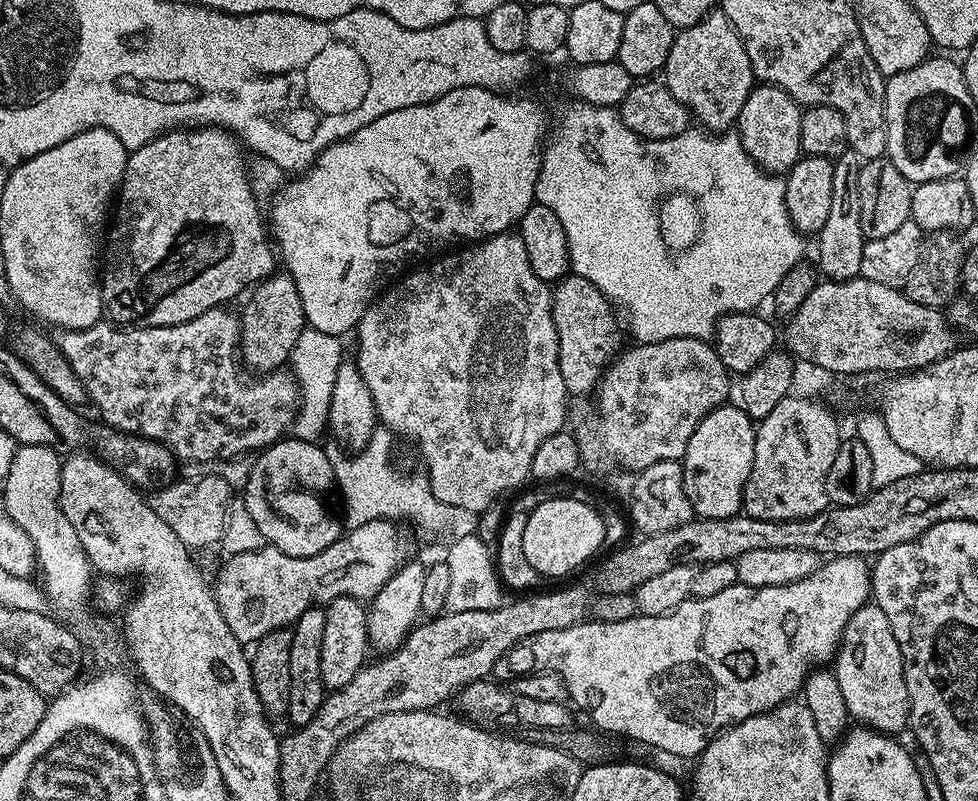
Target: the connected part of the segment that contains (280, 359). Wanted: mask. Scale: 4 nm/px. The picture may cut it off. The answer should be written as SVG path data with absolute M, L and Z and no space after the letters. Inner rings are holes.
M284 270L261 280L251 289L251 292L252 297L249 298L248 305L245 306L244 312L239 313L238 351L243 363L253 373L267 374L283 369L289 363L289 356L294 350L295 343L298 342L298 336L306 327L302 298L298 294L298 286Z

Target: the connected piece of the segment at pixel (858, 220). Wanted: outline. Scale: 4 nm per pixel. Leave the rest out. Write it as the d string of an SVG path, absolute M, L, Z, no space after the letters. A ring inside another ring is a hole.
M846 151L834 162L834 190L830 197L830 215L826 226L818 234L816 256L820 259L819 271L830 280L855 280L860 276L864 235L862 234L862 205L858 198L858 174L861 158L857 152Z

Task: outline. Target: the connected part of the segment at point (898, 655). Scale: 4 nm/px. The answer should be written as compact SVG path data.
M874 602L863 604L850 614L850 622L846 622L846 630L834 657L834 671L842 698L846 701L846 710L857 725L885 734L900 734L896 732L909 727L902 650L898 650L886 614L882 614Z

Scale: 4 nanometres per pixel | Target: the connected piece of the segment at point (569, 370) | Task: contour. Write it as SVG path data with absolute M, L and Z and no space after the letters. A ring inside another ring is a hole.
M575 274L565 276L552 288L552 313L558 330L558 366L562 370L562 382L566 382L566 390L575 397L587 392L589 395L599 384L605 368L621 351L621 321L602 290Z

